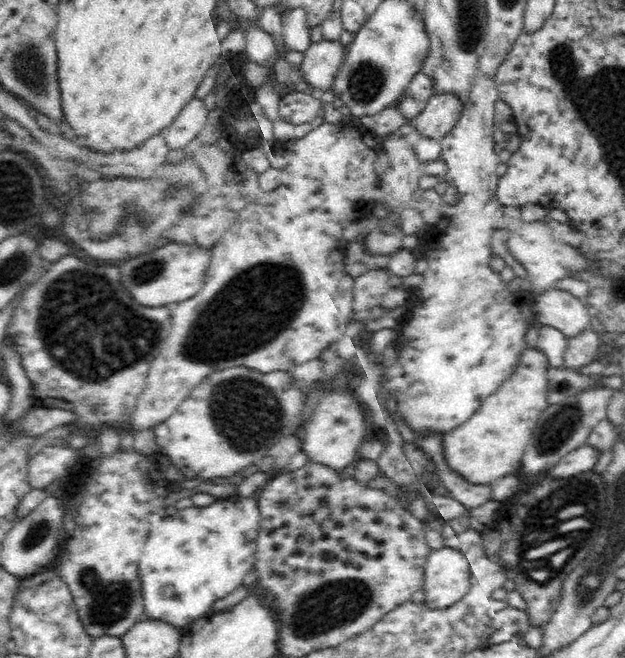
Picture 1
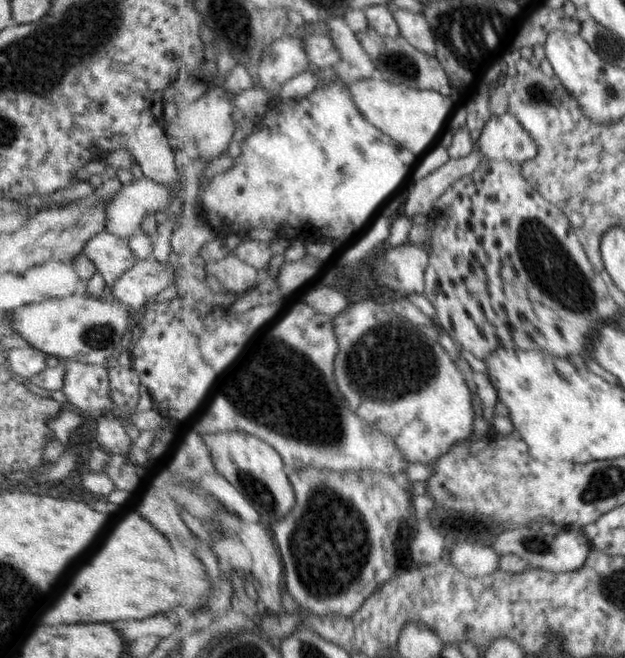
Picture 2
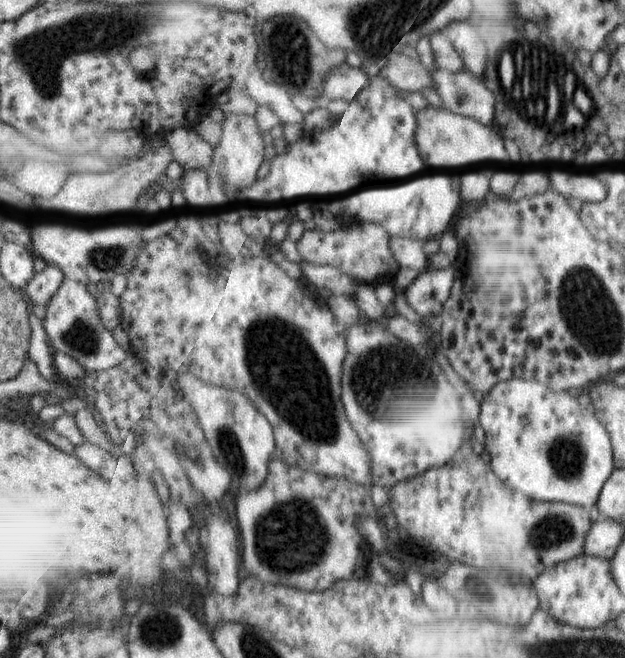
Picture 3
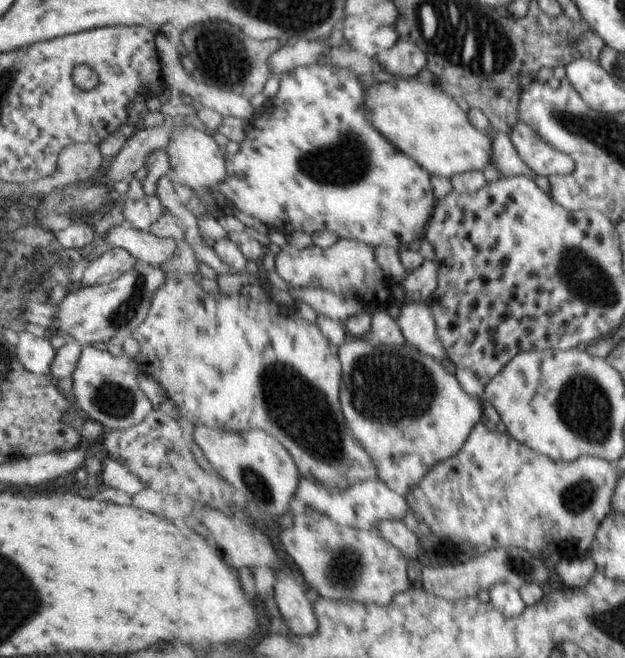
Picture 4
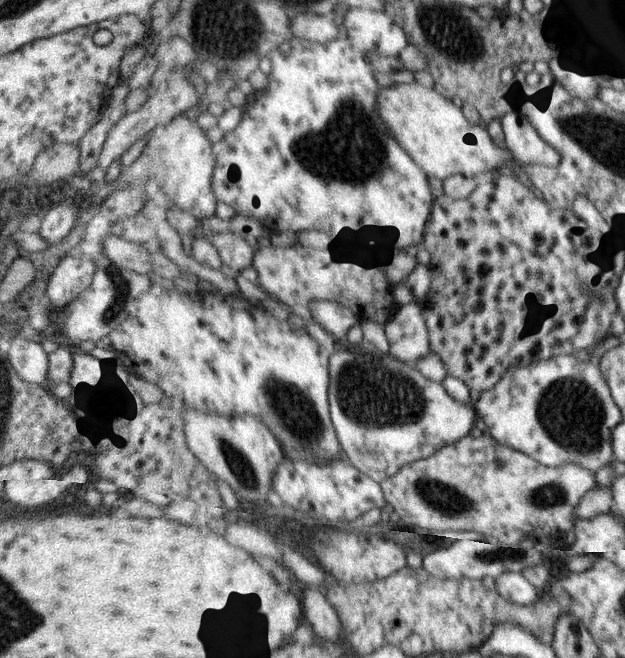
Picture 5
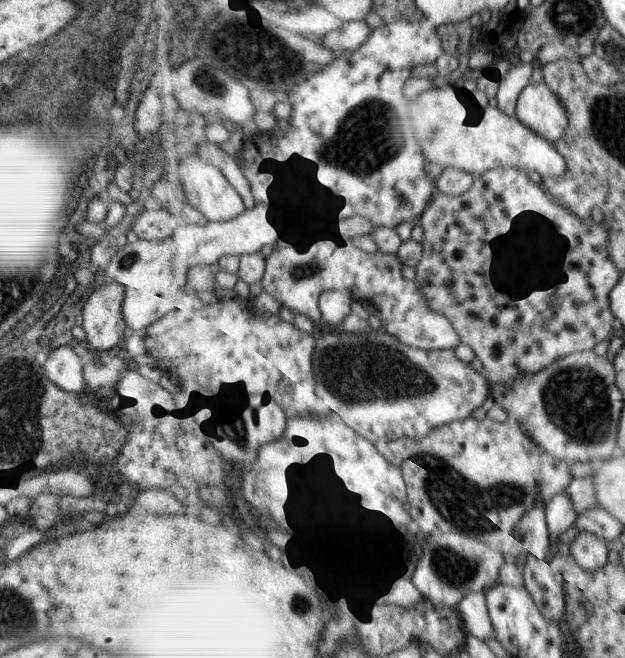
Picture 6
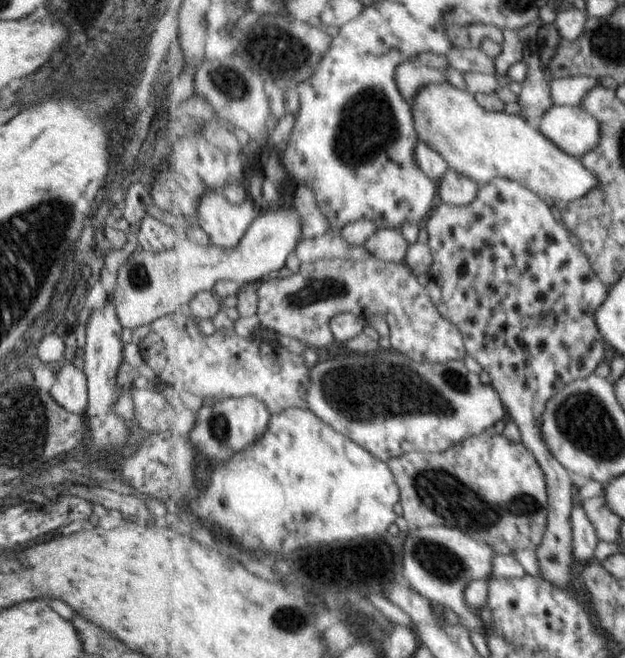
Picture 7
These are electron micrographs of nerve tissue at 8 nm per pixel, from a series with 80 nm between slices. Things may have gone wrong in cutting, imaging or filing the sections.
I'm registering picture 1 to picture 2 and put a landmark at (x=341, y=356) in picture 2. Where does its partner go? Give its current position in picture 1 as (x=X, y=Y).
(x=258, y=375)

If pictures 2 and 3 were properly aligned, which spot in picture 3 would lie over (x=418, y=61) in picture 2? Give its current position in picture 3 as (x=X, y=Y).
(x=469, y=91)

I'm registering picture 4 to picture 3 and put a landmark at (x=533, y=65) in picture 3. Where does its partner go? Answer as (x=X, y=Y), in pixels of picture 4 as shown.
(x=453, y=17)

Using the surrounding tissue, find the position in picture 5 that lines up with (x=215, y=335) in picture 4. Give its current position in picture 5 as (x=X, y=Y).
(x=198, y=333)

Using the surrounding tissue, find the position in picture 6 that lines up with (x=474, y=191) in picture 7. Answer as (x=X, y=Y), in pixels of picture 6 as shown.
(x=470, y=185)

